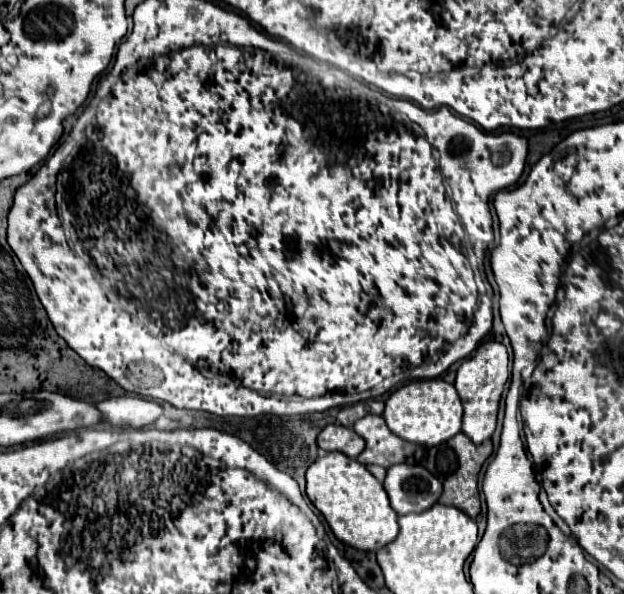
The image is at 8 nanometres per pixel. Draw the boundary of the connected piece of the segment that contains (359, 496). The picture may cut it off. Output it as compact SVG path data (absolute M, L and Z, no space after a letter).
M340 451L318 457L306 471L306 495L326 517L332 533L342 543L360 551L378 551L398 535L398 515L388 503L382 483L356 459Z

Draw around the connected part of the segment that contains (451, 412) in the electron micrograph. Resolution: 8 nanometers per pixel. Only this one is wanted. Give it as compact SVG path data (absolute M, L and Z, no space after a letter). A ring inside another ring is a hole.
M442 379L410 381L410 383L398 387L386 399L386 409L384 409L382 417L388 425L388 429L394 431L400 439L420 443L426 447L434 447L434 445L440 445L442 441L448 441L456 433L460 433L462 403L460 403L458 391L452 383L446 383Z

